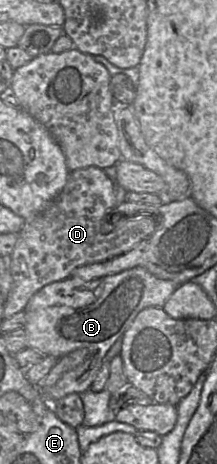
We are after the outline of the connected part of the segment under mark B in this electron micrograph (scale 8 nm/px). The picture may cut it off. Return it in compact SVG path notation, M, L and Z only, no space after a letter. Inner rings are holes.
M134 267L93 280L70 276L44 286L32 296L23 310L27 348L57 359L80 348L89 351L86 359L63 374L56 384L41 388L46 400L55 402L68 394L82 394L89 390L108 350L131 326L137 314L149 307L163 308L178 286L155 277L143 267Z

